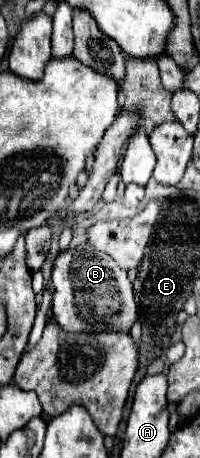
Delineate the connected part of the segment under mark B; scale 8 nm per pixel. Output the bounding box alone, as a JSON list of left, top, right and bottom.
[53,245,137,331]

